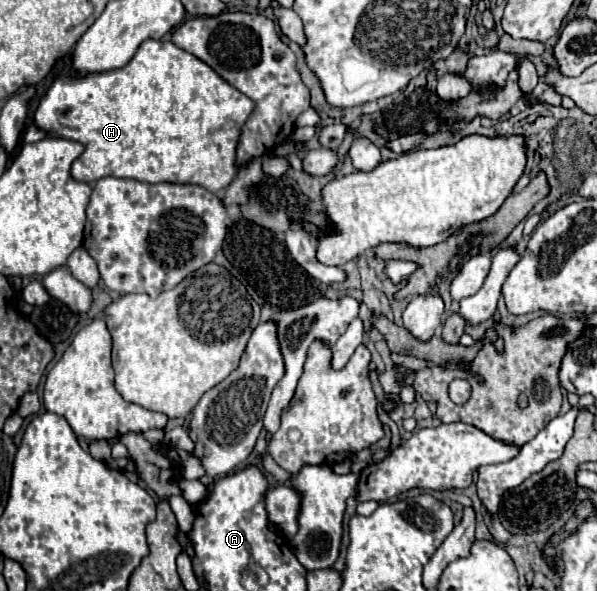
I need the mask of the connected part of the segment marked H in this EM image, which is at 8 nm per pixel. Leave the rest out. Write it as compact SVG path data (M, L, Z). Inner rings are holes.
M148 39L144 41L136 55L132 57L132 61L122 67L122 69L114 69L108 73L94 73L94 75L86 75L86 77L64 77L64 79L56 79L52 83L52 87L48 89L46 97L40 101L36 115L34 115L34 123L48 131L50 137L64 137L64 139L72 139L72 141L80 141L86 149L84 153L72 163L72 177L84 183L94 183L102 177L128 177L128 179L136 179L142 183L180 183L180 185L202 185L204 189L218 193L220 189L226 189L238 167L234 165L236 161L236 147L238 147L238 137L242 135L242 125L250 119L250 113L254 111L254 101L250 101L244 93L240 93L238 89L234 89L232 85L226 85L226 81L222 81L222 77L218 77L218 73L214 73L214 69L210 69L210 65L206 65L204 61L200 61L198 57L194 57L192 53L186 53L184 49L178 49L172 41L154 41Z

